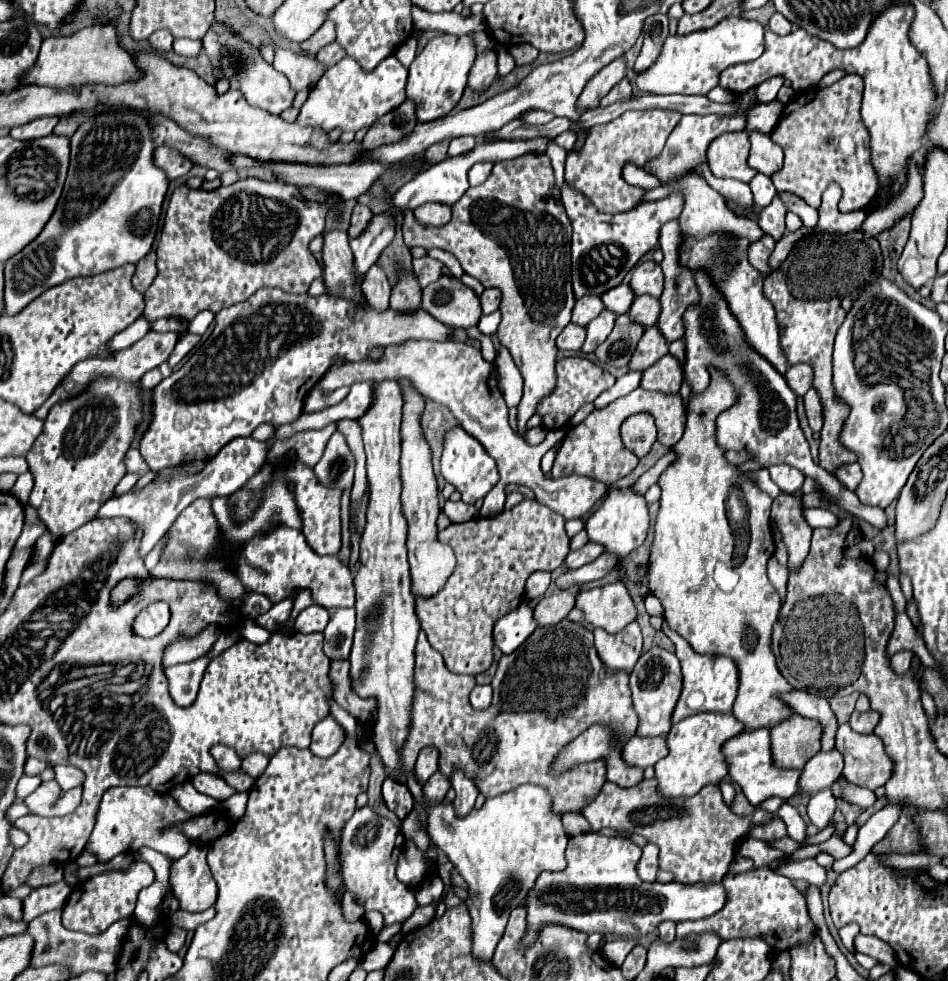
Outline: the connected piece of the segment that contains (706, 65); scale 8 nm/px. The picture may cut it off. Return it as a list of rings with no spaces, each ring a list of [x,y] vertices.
[[[729,16],[717,26],[693,32],[689,36],[669,36],[661,50],[659,60],[635,76],[641,92],[647,94],[685,94],[705,96],[709,90],[719,86],[719,74],[735,64],[757,60],[763,54],[765,26],[757,20],[745,20],[743,16]]]

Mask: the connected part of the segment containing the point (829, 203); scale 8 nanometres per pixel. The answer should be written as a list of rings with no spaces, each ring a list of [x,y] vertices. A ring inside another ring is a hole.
[[[831,183],[824,191],[819,212],[819,226],[823,230],[833,230],[833,232],[851,232],[857,230],[863,220],[867,218],[867,214],[871,212],[871,206],[867,208],[859,208],[853,212],[839,212],[838,202],[842,196],[841,188],[836,183]]]

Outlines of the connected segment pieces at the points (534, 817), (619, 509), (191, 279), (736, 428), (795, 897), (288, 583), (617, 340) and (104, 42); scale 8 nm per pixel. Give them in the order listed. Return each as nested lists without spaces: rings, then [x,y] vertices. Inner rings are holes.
[[[525,784],[501,796],[487,798],[479,810],[473,808],[465,816],[457,816],[453,804],[435,802],[427,808],[427,832],[431,842],[449,856],[453,866],[469,884],[467,906],[473,918],[473,954],[481,960],[489,960],[493,956],[495,946],[507,926],[511,910],[523,904],[525,894],[535,886],[537,876],[543,870],[561,872],[567,866],[565,848],[569,836],[565,834],[565,828],[561,824],[561,814],[553,812],[549,792],[535,784]]]
[[[609,488],[601,506],[589,516],[589,522],[585,524],[589,532],[589,540],[603,544],[605,552],[615,552],[619,558],[625,558],[631,550],[639,548],[649,530],[649,512],[647,512],[647,502],[641,494],[637,494],[631,488]]]
[[[243,178],[231,186],[221,186],[211,192],[193,190],[189,186],[175,188],[169,200],[165,226],[157,246],[159,274],[145,292],[143,316],[149,322],[171,316],[193,320],[201,310],[211,310],[213,314],[217,314],[223,308],[243,302],[263,286],[281,288],[293,294],[305,294],[311,282],[323,272],[313,254],[309,252],[309,242],[317,234],[323,234],[327,210],[327,204],[313,204],[301,200],[301,196],[297,196],[297,186],[281,182],[263,182],[255,178]]]
[[[697,272],[695,280],[701,288],[701,304],[689,308],[683,316],[687,344],[685,378],[693,392],[703,392],[709,386],[707,366],[713,364],[715,368],[727,372],[727,376],[739,392],[735,408],[725,410],[717,418],[717,442],[725,450],[753,452],[755,462],[763,464],[765,468],[773,464],[789,464],[799,468],[805,476],[815,478],[823,486],[823,490],[827,490],[827,494],[835,498],[839,508],[883,530],[887,526],[887,516],[881,508],[861,504],[857,496],[849,492],[845,486],[841,486],[841,482],[835,476],[829,476],[829,472],[825,472],[819,464],[811,460],[809,442],[805,440],[795,414],[795,392],[787,386],[785,378],[779,372],[775,372],[775,368],[749,346],[735,316],[729,312],[729,306],[725,304],[725,300],[721,300],[721,294],[713,288],[713,284],[709,284],[709,276],[701,276],[701,272]]]
[[[751,868],[747,872],[735,874],[729,871],[722,884],[727,892],[727,904],[721,912],[677,924],[677,938],[687,936],[689,932],[717,932],[723,940],[731,938],[761,938],[773,946],[773,952],[793,948],[799,942],[809,942],[815,936],[815,926],[807,912],[807,902],[803,894],[791,884],[789,878],[769,870],[769,868]]]
[[[277,526],[267,536],[253,538],[245,548],[235,552],[235,564],[247,592],[265,594],[275,604],[289,596],[297,596],[305,588],[311,592],[313,602],[327,610],[355,604],[351,568],[341,564],[337,556],[317,556],[305,544],[299,530]]]
[[[627,314],[617,316],[613,332],[595,350],[597,360],[603,362],[605,366],[615,366],[615,368],[627,366],[637,342],[643,336],[643,330],[645,330],[645,326],[631,320],[631,316],[627,316]]]
[[[93,24],[69,36],[47,36],[41,44],[37,62],[21,76],[23,86],[87,86],[87,84],[123,84],[125,80],[137,78],[141,72],[135,68],[133,58],[125,52],[115,38],[113,24]]]

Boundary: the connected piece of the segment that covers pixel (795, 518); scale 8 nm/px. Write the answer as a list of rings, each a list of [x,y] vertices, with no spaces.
[[[781,494],[773,500],[771,510],[771,524],[783,534],[783,542],[789,550],[789,570],[801,568],[811,542],[811,530],[805,522],[803,510],[801,510],[801,498]]]

